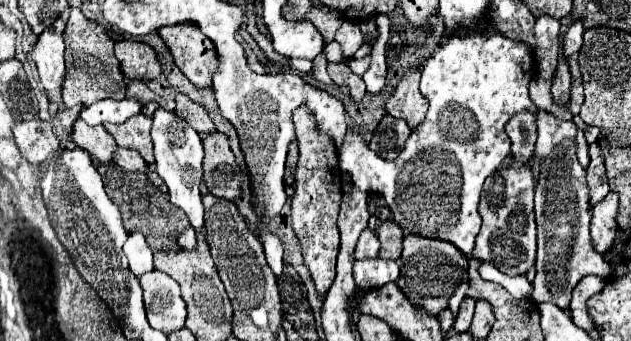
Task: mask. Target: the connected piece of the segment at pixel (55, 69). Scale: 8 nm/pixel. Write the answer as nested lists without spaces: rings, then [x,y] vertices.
[[[45,28],[33,48],[33,62],[39,70],[39,80],[47,90],[51,100],[51,114],[55,116],[61,104],[61,86],[65,78],[65,58],[63,58],[63,36],[57,34],[53,28]]]

